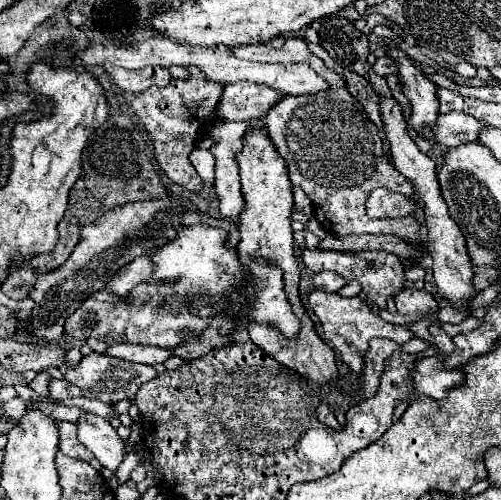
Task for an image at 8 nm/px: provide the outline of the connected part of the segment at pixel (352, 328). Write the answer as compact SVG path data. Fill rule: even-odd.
M314 289L308 297L310 307L314 309L316 317L322 321L322 331L324 331L324 339L340 351L342 361L352 367L356 373L362 371L362 357L368 349L368 341L372 337L388 337L392 341L398 343L406 343L410 339L410 331L406 331L404 327L396 327L388 321L384 321L380 315L372 313L372 309L360 299L360 297L342 297L338 293L328 293L328 291L320 291Z

